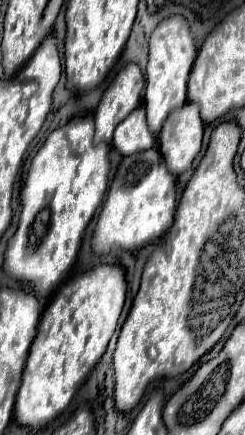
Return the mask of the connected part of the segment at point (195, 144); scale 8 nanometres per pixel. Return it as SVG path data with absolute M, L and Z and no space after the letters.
M187 102L181 110L173 110L165 120L159 136L161 154L169 170L179 176L193 166L195 156L203 142L203 122L199 118L199 106Z

